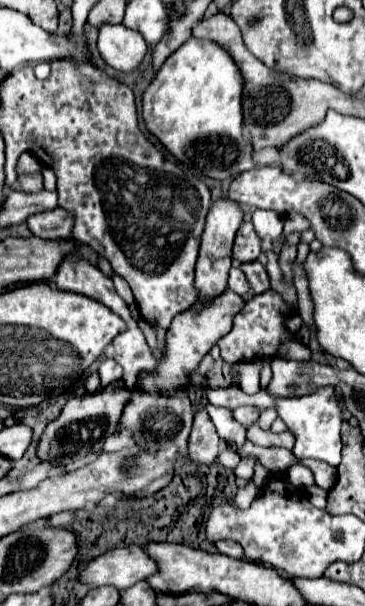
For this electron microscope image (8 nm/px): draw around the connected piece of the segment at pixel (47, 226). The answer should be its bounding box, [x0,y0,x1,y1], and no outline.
[28,207,74,239]

